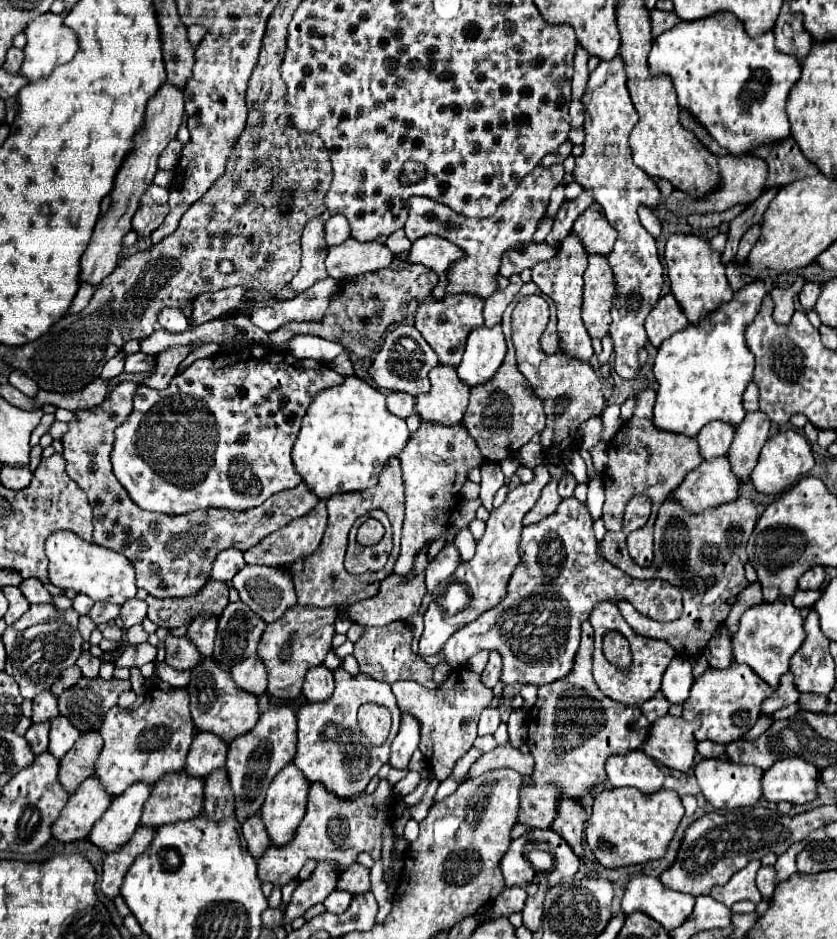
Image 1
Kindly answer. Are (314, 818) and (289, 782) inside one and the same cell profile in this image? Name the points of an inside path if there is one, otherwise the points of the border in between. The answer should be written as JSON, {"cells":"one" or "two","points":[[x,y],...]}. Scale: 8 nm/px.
{"cells":"two","points":[[270,844],[282,847],[293,838],[297,827],[299,827],[305,816],[306,804],[312,784]]}

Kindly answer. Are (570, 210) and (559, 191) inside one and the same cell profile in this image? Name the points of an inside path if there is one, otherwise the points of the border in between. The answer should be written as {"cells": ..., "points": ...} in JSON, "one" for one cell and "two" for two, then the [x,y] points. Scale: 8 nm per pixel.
{"cells":"two","points":[[554,219],[556,217],[557,211],[559,210],[559,207],[561,207],[561,205],[566,200]]}

